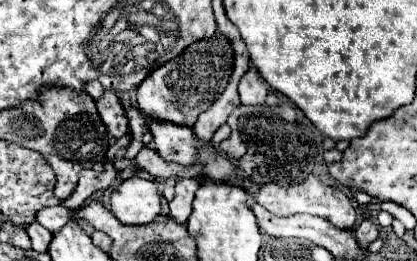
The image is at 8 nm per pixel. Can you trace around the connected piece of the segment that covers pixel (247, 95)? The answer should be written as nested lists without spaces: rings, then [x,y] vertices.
[[[251,66],[247,70],[247,74],[241,78],[241,82],[239,82],[239,96],[241,96],[241,104],[249,104],[249,106],[265,104],[267,86],[265,86],[265,82],[259,76],[255,66]]]

